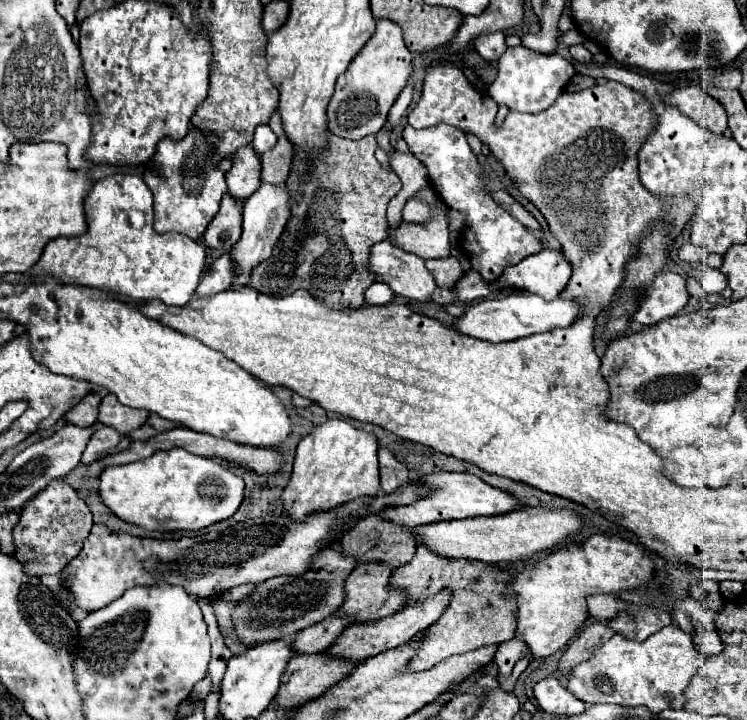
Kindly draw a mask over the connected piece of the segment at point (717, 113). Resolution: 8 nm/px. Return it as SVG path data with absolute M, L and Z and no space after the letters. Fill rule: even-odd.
M686 86L686 88L676 88L668 100L676 106L680 106L680 110L690 116L694 122L698 122L700 126L722 134L726 130L726 110L724 106L712 98L706 90L702 90L700 86Z

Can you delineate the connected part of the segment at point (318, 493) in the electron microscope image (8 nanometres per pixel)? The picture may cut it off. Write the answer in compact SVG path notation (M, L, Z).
M328 418L300 440L292 478L282 494L282 502L288 516L302 520L310 512L332 510L360 496L376 496L378 492L378 438L372 432L354 428L346 420Z

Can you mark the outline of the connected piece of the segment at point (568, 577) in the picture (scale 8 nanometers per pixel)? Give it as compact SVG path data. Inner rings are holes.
M594 534L582 546L568 546L540 558L534 566L516 572L514 592L518 596L518 628L516 632L532 648L534 656L550 656L578 632L586 620L586 596L616 594L634 590L652 576L652 560L638 544L620 538Z

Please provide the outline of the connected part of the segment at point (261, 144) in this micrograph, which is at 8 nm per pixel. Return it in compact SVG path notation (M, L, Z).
M258 126L254 132L254 140L252 140L252 148L258 156L262 156L264 152L268 152L270 148L274 148L276 144L276 134L270 130L270 126Z

